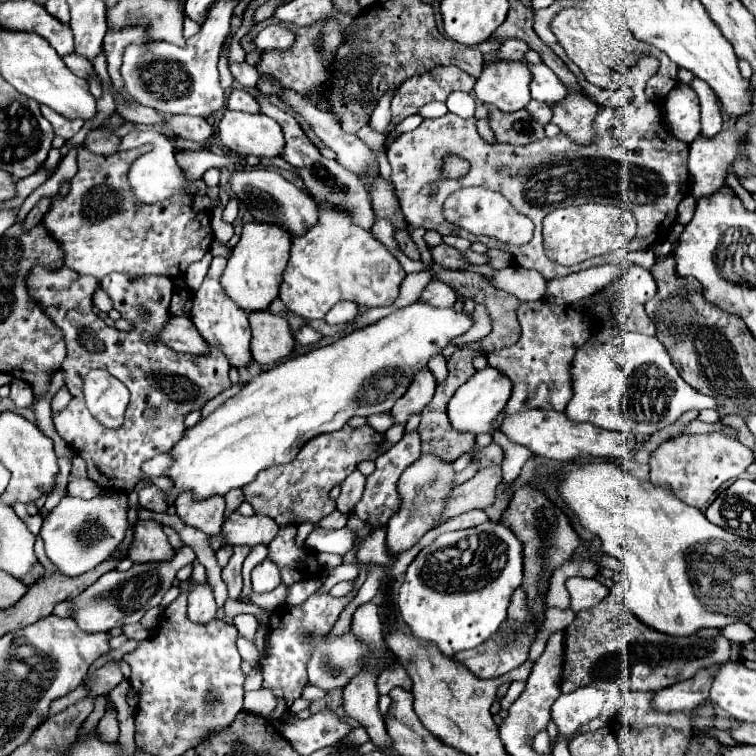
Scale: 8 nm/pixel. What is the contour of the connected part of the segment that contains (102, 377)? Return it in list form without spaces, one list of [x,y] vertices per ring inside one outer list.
[[[91,370],[85,376],[85,404],[101,424],[119,428],[129,404],[129,390],[105,370]]]

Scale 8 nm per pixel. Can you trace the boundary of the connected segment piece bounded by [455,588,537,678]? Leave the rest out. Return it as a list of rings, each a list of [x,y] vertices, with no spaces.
[[[521,588],[515,590],[515,594],[511,598],[511,606],[507,610],[507,621],[502,628],[503,630],[497,632],[491,640],[483,642],[483,646],[455,654],[455,660],[467,664],[479,678],[497,678],[497,676],[521,666],[527,660],[527,652],[529,652],[531,642],[536,638],[537,628],[531,624],[525,592]]]

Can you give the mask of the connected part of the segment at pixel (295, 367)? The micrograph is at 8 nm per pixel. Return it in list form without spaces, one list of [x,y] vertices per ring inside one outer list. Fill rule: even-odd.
[[[423,300],[411,306],[399,308],[393,314],[377,320],[371,326],[355,330],[333,344],[317,346],[301,356],[289,358],[275,368],[255,376],[239,394],[221,404],[209,418],[201,420],[197,426],[187,428],[183,438],[171,448],[173,466],[167,476],[173,478],[175,488],[165,494],[165,502],[173,504],[175,498],[191,490],[195,498],[207,498],[213,494],[225,496],[231,488],[241,488],[255,480],[255,476],[273,464],[291,462],[299,448],[317,434],[339,430],[353,416],[371,416],[379,412],[389,412],[391,406],[407,392],[415,374],[427,368],[427,362],[443,354],[453,340],[465,334],[473,326],[473,316],[465,312],[455,312],[453,308],[431,306]]]

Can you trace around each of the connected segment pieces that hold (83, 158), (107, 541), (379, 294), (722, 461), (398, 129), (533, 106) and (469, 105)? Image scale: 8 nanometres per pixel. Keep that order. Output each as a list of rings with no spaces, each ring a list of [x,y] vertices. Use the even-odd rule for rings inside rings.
[[[151,144],[117,152],[113,156],[99,156],[89,152],[87,148],[77,150],[77,164],[79,170],[71,180],[71,188],[67,196],[53,196],[47,214],[41,220],[41,226],[47,228],[49,236],[59,244],[65,258],[63,264],[77,274],[89,274],[100,281],[109,272],[131,272],[133,276],[143,274],[163,274],[169,278],[183,278],[187,266],[203,258],[213,242],[211,230],[211,214],[207,212],[193,212],[189,208],[189,194],[175,194],[159,204],[143,206],[143,210],[135,210],[131,206],[131,190],[127,190],[127,166],[139,156],[151,150]]]
[[[127,494],[97,496],[91,500],[65,496],[43,520],[43,528],[39,532],[45,542],[47,558],[65,576],[79,576],[93,570],[95,566],[105,562],[125,538],[129,528],[127,510],[129,510]]]
[[[317,202],[319,218],[303,236],[293,238],[291,258],[283,272],[279,298],[301,318],[323,318],[337,302],[355,302],[363,308],[391,306],[399,294],[405,270],[397,258],[373,238],[373,234],[353,222],[347,210]]]
[[[685,434],[663,442],[651,454],[651,480],[657,484],[667,484],[679,500],[689,506],[703,508],[711,494],[727,480],[737,480],[747,466],[753,462],[753,452],[739,440],[723,434]]]
[[[412,115],[404,119],[401,123],[397,124],[395,128],[393,128],[393,132],[385,138],[385,144],[383,144],[383,150],[387,150],[387,146],[397,138],[397,136],[401,136],[403,132],[409,132],[417,128],[422,122],[424,118],[422,118],[420,115]]]
[[[531,100],[527,106],[525,106],[527,110],[529,110],[529,114],[539,122],[539,124],[547,124],[547,122],[551,122],[551,108],[545,104],[545,102],[539,102],[539,100]]]
[[[453,92],[447,98],[447,108],[461,118],[471,118],[475,114],[475,98],[469,92]]]

